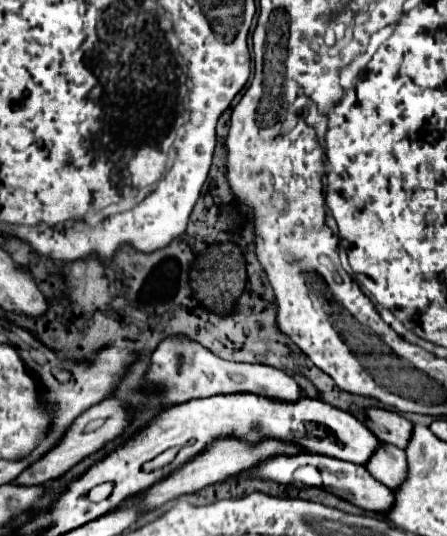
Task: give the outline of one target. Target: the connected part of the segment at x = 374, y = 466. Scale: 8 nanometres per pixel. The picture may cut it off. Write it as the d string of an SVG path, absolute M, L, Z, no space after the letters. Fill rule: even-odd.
M380 441L378 449L372 453L372 459L368 459L366 469L372 477L376 477L380 483L392 489L404 479L406 455L402 449Z

